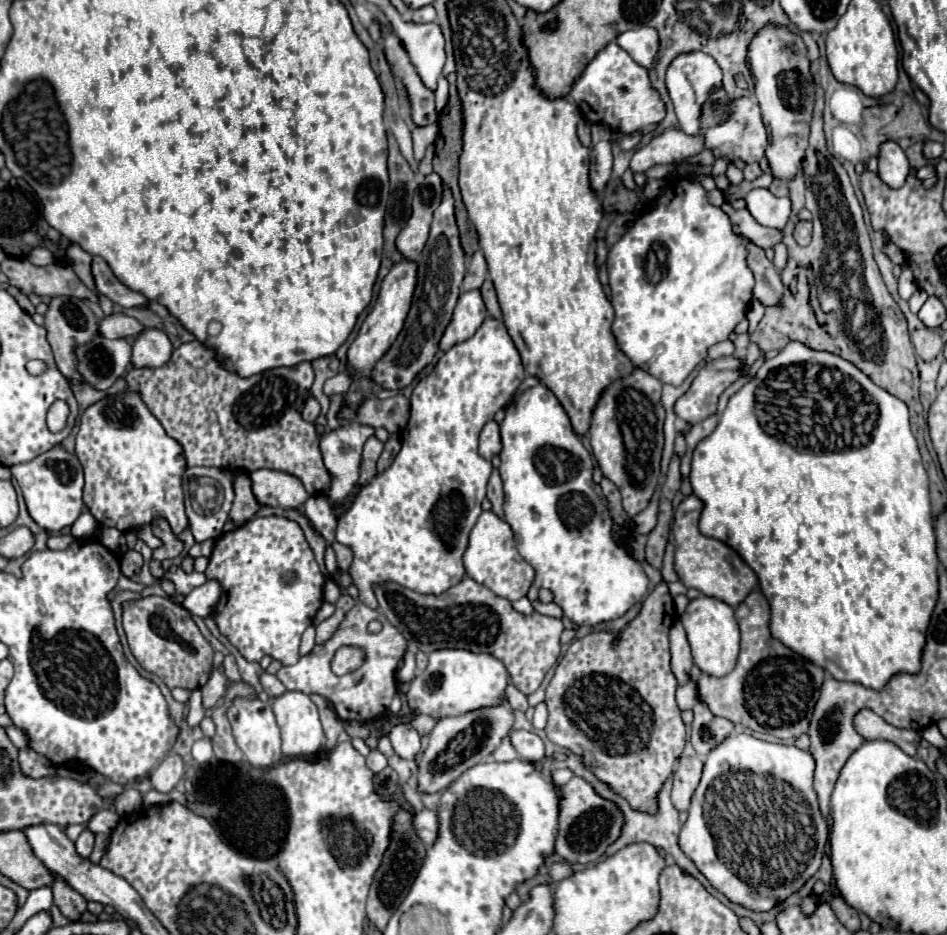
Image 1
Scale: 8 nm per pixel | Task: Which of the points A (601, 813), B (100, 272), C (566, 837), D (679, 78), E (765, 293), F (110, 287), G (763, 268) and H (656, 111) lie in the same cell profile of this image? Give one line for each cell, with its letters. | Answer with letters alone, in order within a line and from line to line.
A C
B F
D
E G
H

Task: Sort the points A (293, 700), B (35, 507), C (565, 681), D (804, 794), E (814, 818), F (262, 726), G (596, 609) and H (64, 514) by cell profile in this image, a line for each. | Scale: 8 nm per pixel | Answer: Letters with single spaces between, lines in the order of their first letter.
A
B H
C
D E
F
G

